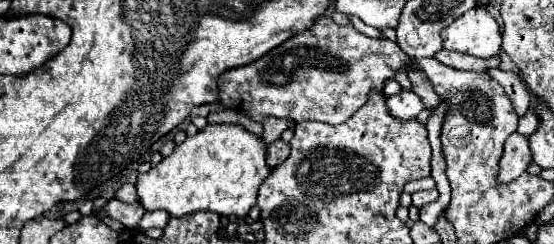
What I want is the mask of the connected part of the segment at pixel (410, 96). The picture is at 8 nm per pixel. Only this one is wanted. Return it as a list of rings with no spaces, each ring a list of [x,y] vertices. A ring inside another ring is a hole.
[[[402,89],[402,93],[394,97],[388,97],[386,105],[388,105],[390,115],[400,121],[416,119],[416,115],[424,109],[424,103],[420,101],[420,97],[416,97],[414,91],[406,91],[406,89]]]

